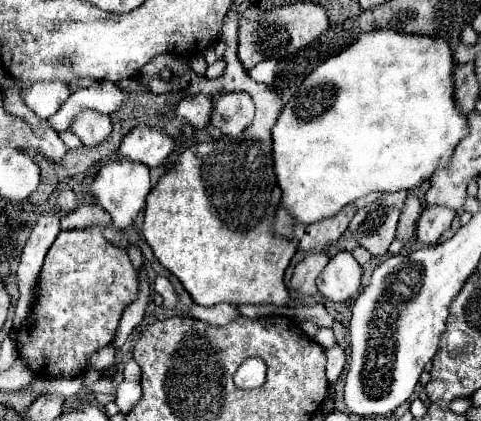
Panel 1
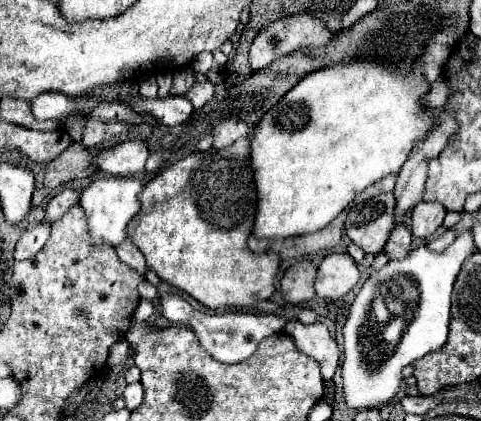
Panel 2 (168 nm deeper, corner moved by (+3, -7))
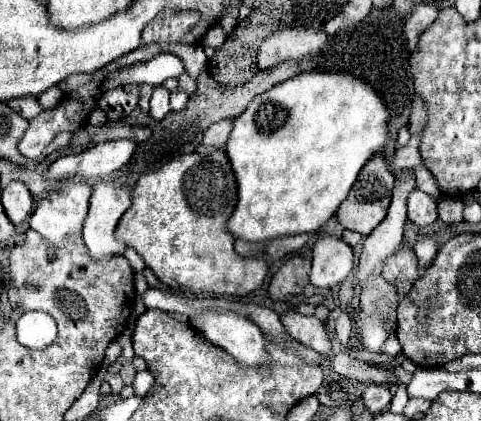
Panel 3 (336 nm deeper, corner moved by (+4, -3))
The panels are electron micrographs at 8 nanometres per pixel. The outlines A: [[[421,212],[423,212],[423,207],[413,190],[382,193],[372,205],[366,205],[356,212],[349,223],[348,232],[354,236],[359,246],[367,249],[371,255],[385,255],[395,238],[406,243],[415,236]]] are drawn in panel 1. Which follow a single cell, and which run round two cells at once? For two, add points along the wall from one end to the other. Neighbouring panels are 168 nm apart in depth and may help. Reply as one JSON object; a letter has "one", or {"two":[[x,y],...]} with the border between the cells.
{"A":{"two":[[407,192],[396,224],[395,237]]}}

